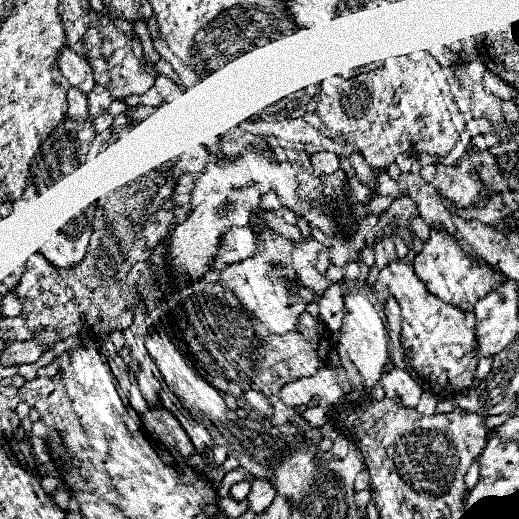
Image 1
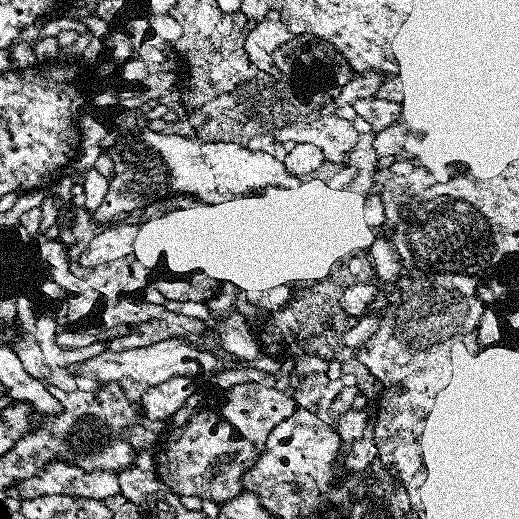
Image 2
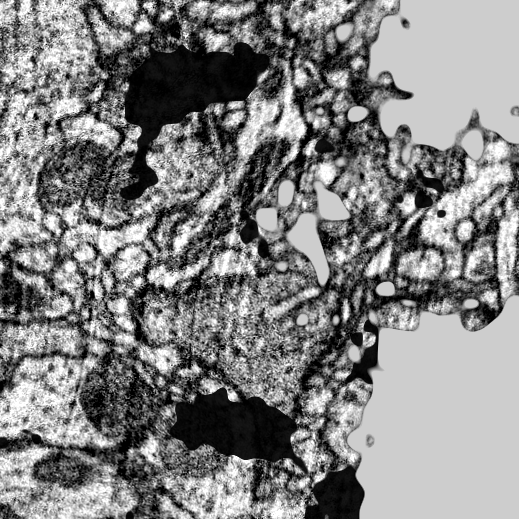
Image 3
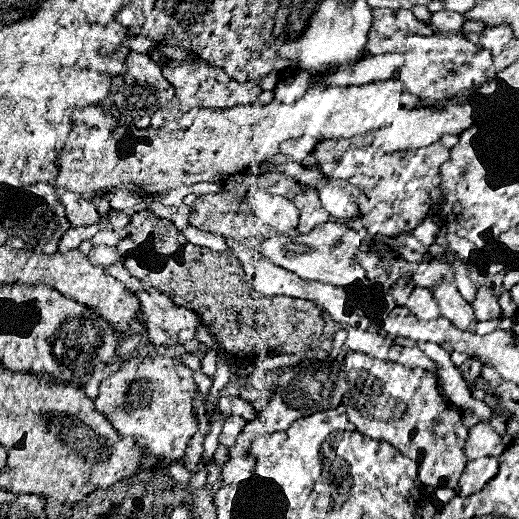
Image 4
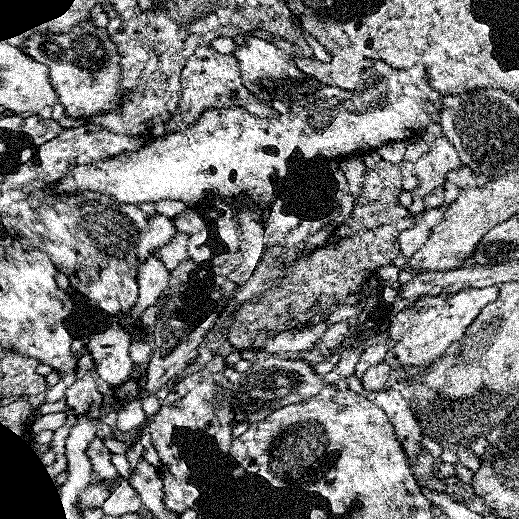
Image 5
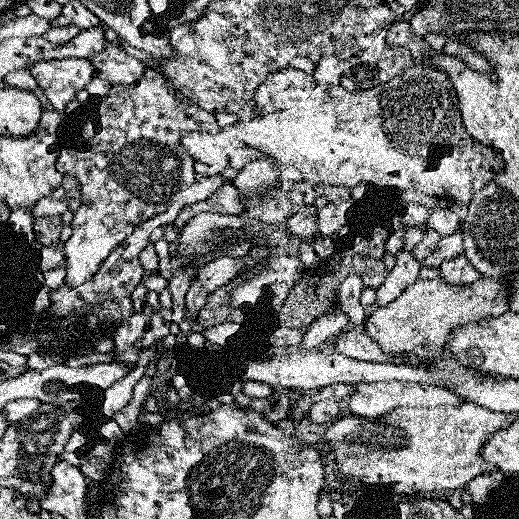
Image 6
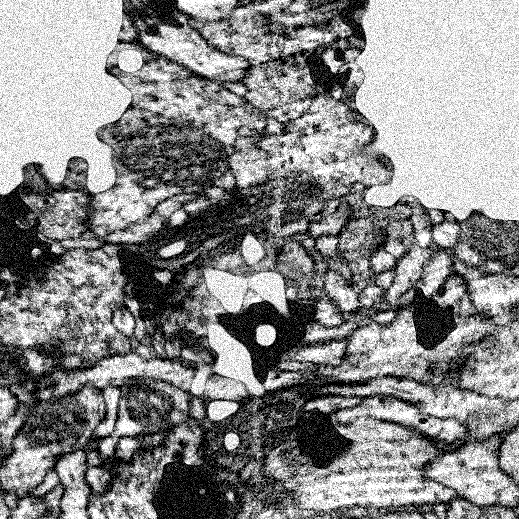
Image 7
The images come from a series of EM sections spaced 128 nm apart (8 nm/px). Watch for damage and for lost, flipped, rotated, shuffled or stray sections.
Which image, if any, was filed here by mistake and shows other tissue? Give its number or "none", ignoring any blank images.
none

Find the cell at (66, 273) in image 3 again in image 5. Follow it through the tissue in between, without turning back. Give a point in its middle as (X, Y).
(465, 177)

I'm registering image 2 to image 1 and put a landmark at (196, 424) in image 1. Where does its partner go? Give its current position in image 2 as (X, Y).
(117, 174)

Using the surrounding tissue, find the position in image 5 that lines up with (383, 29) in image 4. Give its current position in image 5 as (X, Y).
(48, 124)

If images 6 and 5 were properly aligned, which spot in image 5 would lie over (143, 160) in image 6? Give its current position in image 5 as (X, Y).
(89, 209)

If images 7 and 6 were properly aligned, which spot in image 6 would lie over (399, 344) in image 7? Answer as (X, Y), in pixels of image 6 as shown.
(399, 331)

